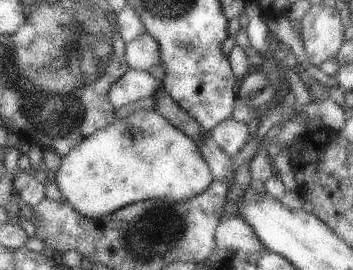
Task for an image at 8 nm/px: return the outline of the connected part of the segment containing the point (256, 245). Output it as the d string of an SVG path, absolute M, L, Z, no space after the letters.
M225 213L219 221L215 233L217 250L263 252L266 247L258 239L253 229L239 215Z

